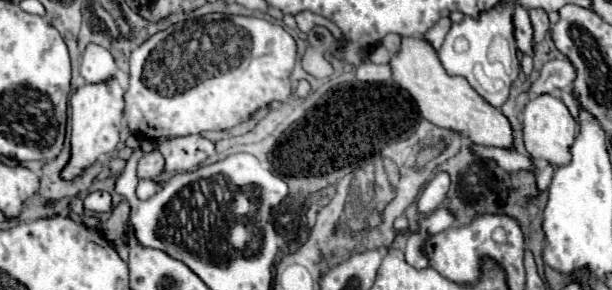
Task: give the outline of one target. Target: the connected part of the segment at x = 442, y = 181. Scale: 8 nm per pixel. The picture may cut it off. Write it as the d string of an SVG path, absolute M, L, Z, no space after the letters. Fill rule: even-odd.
M438 173L438 175L424 187L424 191L420 193L420 197L418 197L418 209L420 209L424 215L430 215L432 211L436 211L436 209L440 207L440 203L446 199L448 187L450 187L450 177L448 177L448 173Z

